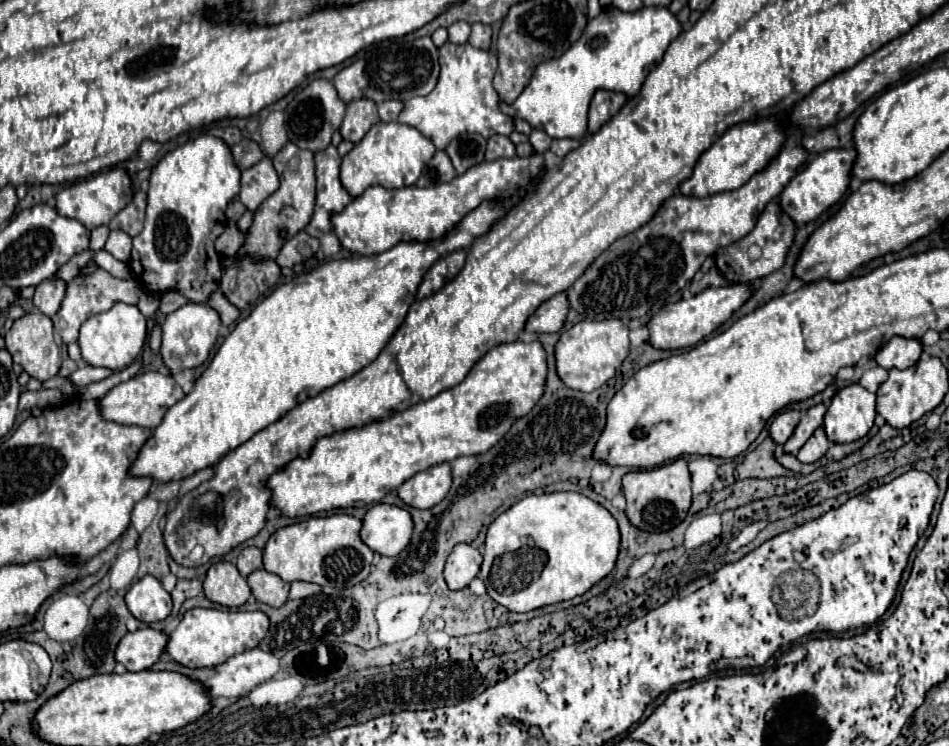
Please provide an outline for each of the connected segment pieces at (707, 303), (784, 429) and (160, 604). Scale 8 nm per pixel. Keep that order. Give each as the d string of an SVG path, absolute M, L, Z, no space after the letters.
M748 285L708 287L690 299L680 299L676 303L668 303L656 315L650 317L648 343L654 349L662 349L662 351L694 347L704 337L708 337L714 329L718 329L726 319L730 319L730 315L742 307L742 303L750 297L750 293L752 293L752 289Z
M788 409L788 411L782 411L774 417L772 425L770 425L770 437L776 441L776 443L786 443L792 435L792 431L796 429L800 421L800 413L794 411L794 409Z
M144 575L128 589L126 605L128 611L142 623L162 621L172 611L170 593L152 575Z

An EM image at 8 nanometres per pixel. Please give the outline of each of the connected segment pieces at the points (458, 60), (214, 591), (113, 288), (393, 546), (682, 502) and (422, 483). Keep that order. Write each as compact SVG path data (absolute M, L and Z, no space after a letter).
M444 43L440 47L440 79L436 89L426 97L408 99L398 121L424 133L424 137L428 137L436 149L446 149L446 145L460 133L480 133L486 139L496 133L510 135L514 131L512 117L500 111L498 93L492 87L496 69L498 57L490 51L476 49L470 43Z
M228 561L214 563L204 579L204 593L212 603L224 607L240 607L252 595L248 581Z
M96 267L96 271L92 271L88 275L84 275L82 269L80 269L78 275L66 287L66 295L64 295L64 301L62 301L60 311L52 317L54 329L62 337L64 343L72 343L72 341L78 339L80 325L90 315L108 311L108 309L112 309L112 305L116 305L120 301L122 303L128 303L128 305L138 305L138 299L140 299L140 285L134 279L116 279L108 271L104 271L100 267Z
M386 503L372 505L362 519L362 541L378 555L396 557L412 535L412 517L406 509Z
M676 459L672 463L654 467L654 469L642 469L642 471L630 471L622 479L622 491L626 497L626 515L632 525L636 525L642 531L648 533L662 533L678 523L684 521L690 503L692 503L692 491L690 491L690 473L688 463L684 459Z
M440 463L404 481L398 487L398 497L410 507L430 509L446 497L446 493L450 491L450 485L452 485L450 465Z

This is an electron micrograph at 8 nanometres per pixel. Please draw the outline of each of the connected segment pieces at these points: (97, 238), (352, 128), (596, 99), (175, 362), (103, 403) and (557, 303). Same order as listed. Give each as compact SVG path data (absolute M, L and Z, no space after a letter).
M96 227L96 229L92 231L90 249L94 249L94 251L102 249L102 247L104 247L104 243L108 241L108 233L110 233L110 229L108 229L108 227Z
M356 99L352 103L348 103L346 109L346 117L344 123L340 127L342 139L358 143L374 123L378 123L378 111L376 111L376 103L370 99Z
M598 91L592 97L588 111L588 129L598 131L612 115L616 115L626 103L626 95L620 91Z
M186 303L184 307L170 313L162 323L162 347L160 347L162 361L170 369L170 373L178 375L184 369L200 367L208 359L210 349L218 339L218 329L220 329L220 317L206 303Z
M148 371L148 373L132 377L126 383L118 383L116 387L112 387L102 399L98 399L98 405L100 405L102 417L108 421L156 429L162 423L164 413L174 403L178 403L182 397L184 397L184 393L182 393L180 385L170 375L162 375L158 371Z
M558 293L536 309L536 313L528 319L524 329L528 333L556 333L564 327L568 313L570 313L568 295Z

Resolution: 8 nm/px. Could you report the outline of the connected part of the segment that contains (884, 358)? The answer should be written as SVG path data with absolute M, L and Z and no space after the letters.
M892 337L878 353L876 353L876 363L882 369L908 369L912 367L922 353L922 345L918 339L904 339L904 337Z

